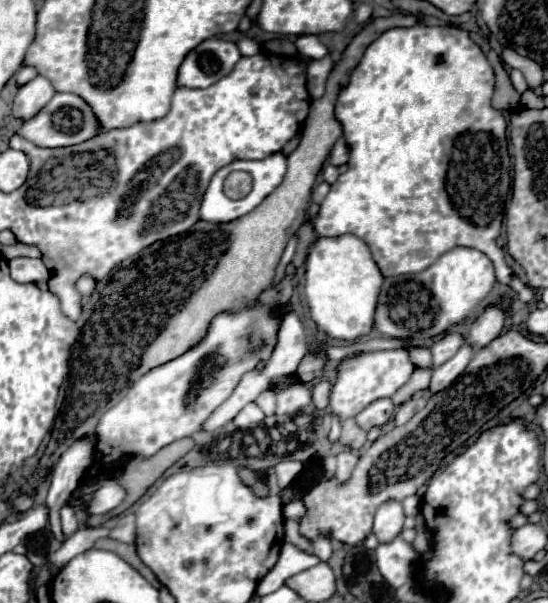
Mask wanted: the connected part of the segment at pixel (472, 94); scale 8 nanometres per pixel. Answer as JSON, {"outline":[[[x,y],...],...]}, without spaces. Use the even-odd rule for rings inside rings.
{"outline":[[[414,25],[414,27],[396,27],[390,31],[384,31],[376,41],[372,41],[358,67],[352,71],[350,81],[342,91],[338,93],[334,115],[338,123],[342,123],[342,135],[348,141],[350,147],[350,161],[348,171],[338,177],[338,181],[330,187],[330,193],[320,205],[320,213],[314,221],[314,229],[322,237],[336,237],[344,233],[352,233],[360,237],[372,251],[372,257],[376,265],[380,267],[384,277],[390,275],[402,275],[402,273],[418,273],[426,269],[430,263],[434,263],[436,257],[448,253],[454,247],[472,247],[482,251],[492,261],[504,261],[504,251],[496,245],[496,239],[500,235],[502,219],[504,219],[504,205],[510,191],[510,159],[508,159],[508,147],[506,147],[506,115],[502,111],[496,111],[490,105],[494,93],[494,69],[488,63],[482,49],[468,37],[468,31],[460,27],[430,27],[430,25]]]}

